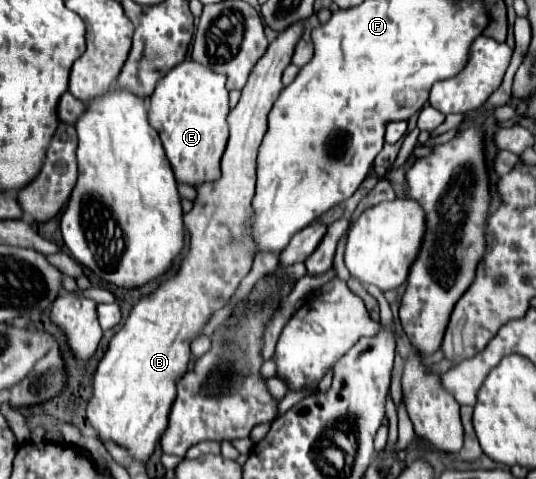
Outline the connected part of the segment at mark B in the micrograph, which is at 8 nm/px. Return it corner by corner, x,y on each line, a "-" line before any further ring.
300,22
288,26
288,30
282,30
278,38
268,46
264,56
252,68
238,106
230,110
228,114
228,122
242,124
242,126
238,128
238,132
234,130
230,134
230,140
234,140
234,144
228,144
226,148
226,154
222,160
222,166
224,166
222,176
216,182
198,186
196,188
198,200
194,208
188,214
184,214
184,226
188,228
188,234
190,234
190,250
182,258
178,276
174,276
168,282
162,282
156,294
140,300
130,310
126,324
110,340
110,346
94,374
94,394
86,410
92,428
98,432
102,440
114,440
126,446
130,454
142,462
146,462
148,456
154,452
154,446
158,444
160,436
164,434
168,426
168,414
176,398
176,382
184,376
190,362
190,342
196,336
200,336
210,316
228,304
228,300
234,296
236,288
240,286
242,278
252,268
252,242
248,242
248,226
252,220
252,198
256,190
256,156
258,156
260,142
266,134
268,112
272,110
272,104
276,102
282,90
282,72
290,64
292,50
296,48
296,42
300,42
302,34
304,34
304,26

